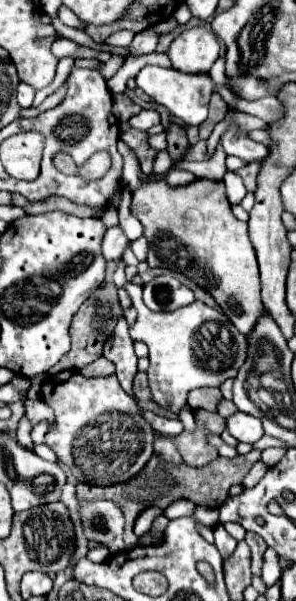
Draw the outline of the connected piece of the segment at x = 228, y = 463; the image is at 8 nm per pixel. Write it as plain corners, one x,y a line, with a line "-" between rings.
254,448
248,454
236,456
236,458
222,458
222,456
218,456
214,462
210,462
208,466
202,466
202,468
192,468
192,466
186,466
186,464
176,468
176,466
166,466
164,462
158,462
158,458
150,458
150,462
144,466
142,472
136,474
134,480
122,482
122,484
114,484
114,486
106,486
106,488
90,486
90,484
78,484
76,486
76,496
78,496
78,500
84,500
84,502
110,500
116,506
120,506
122,512
124,512
124,518
126,518
123,539
126,549
132,549
138,545
138,538
132,532
132,526
134,526
136,516
144,508
148,508
148,506
166,508
176,498
188,498
194,504
204,504
204,506
210,506
210,508
220,508
222,502
226,502
226,498
228,498
230,486
242,484
244,476
250,472
250,466
260,460
260,454
262,452

